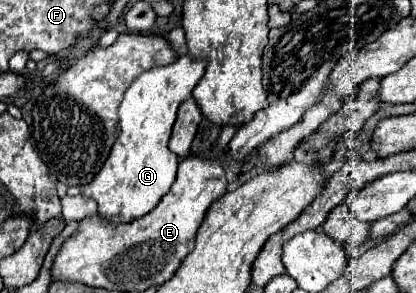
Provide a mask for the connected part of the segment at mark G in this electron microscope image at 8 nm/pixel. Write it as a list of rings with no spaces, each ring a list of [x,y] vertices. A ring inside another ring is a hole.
[[[188,53],[172,65],[144,71],[124,93],[120,105],[120,135],[100,173],[82,189],[84,197],[98,203],[98,215],[108,223],[130,223],[150,213],[176,179],[178,157],[168,149],[172,125],[180,103],[192,97],[192,91],[204,75],[204,63],[192,61]]]

